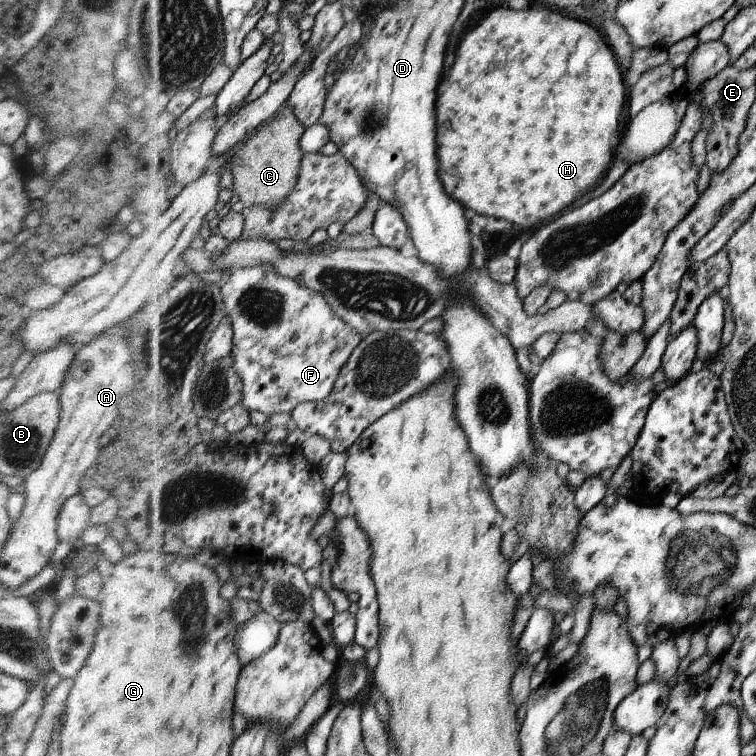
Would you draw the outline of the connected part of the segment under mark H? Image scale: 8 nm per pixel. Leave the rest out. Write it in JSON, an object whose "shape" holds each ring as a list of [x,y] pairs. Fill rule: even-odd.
{"shape":[[[496,8],[492,10],[486,18],[482,18],[480,26],[472,28],[466,36],[464,42],[460,40],[454,64],[448,72],[448,78],[442,80],[442,86],[438,86],[438,142],[442,142],[442,154],[437,154],[442,158],[441,181],[445,190],[450,190],[458,202],[462,202],[466,208],[476,210],[478,214],[494,216],[494,218],[504,218],[512,224],[523,228],[536,228],[538,222],[546,220],[546,216],[554,216],[562,208],[566,208],[570,202],[580,198],[582,194],[588,192],[588,188],[594,188],[610,168],[614,160],[614,150],[621,140],[622,134],[622,112],[626,104],[625,80],[622,80],[620,66],[614,60],[614,54],[606,46],[604,38],[600,32],[580,20],[566,18],[560,12],[554,12],[550,8],[526,8],[520,12],[508,10],[508,8]]]}

